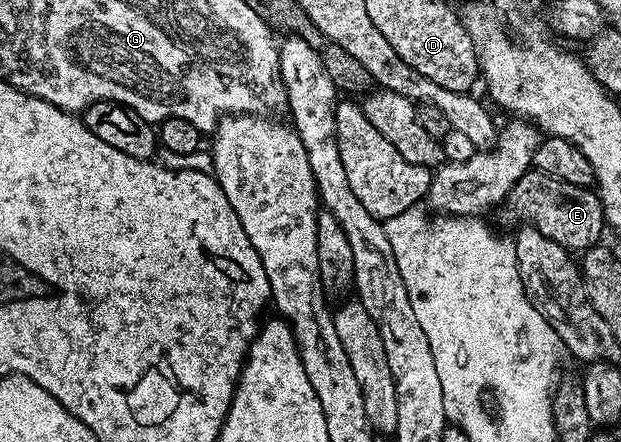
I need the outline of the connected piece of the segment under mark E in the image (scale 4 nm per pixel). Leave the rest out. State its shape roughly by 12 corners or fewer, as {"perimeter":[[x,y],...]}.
{"perimeter":[[532,168],[512,208],[568,252],[600,245],[603,205],[594,189]]}

